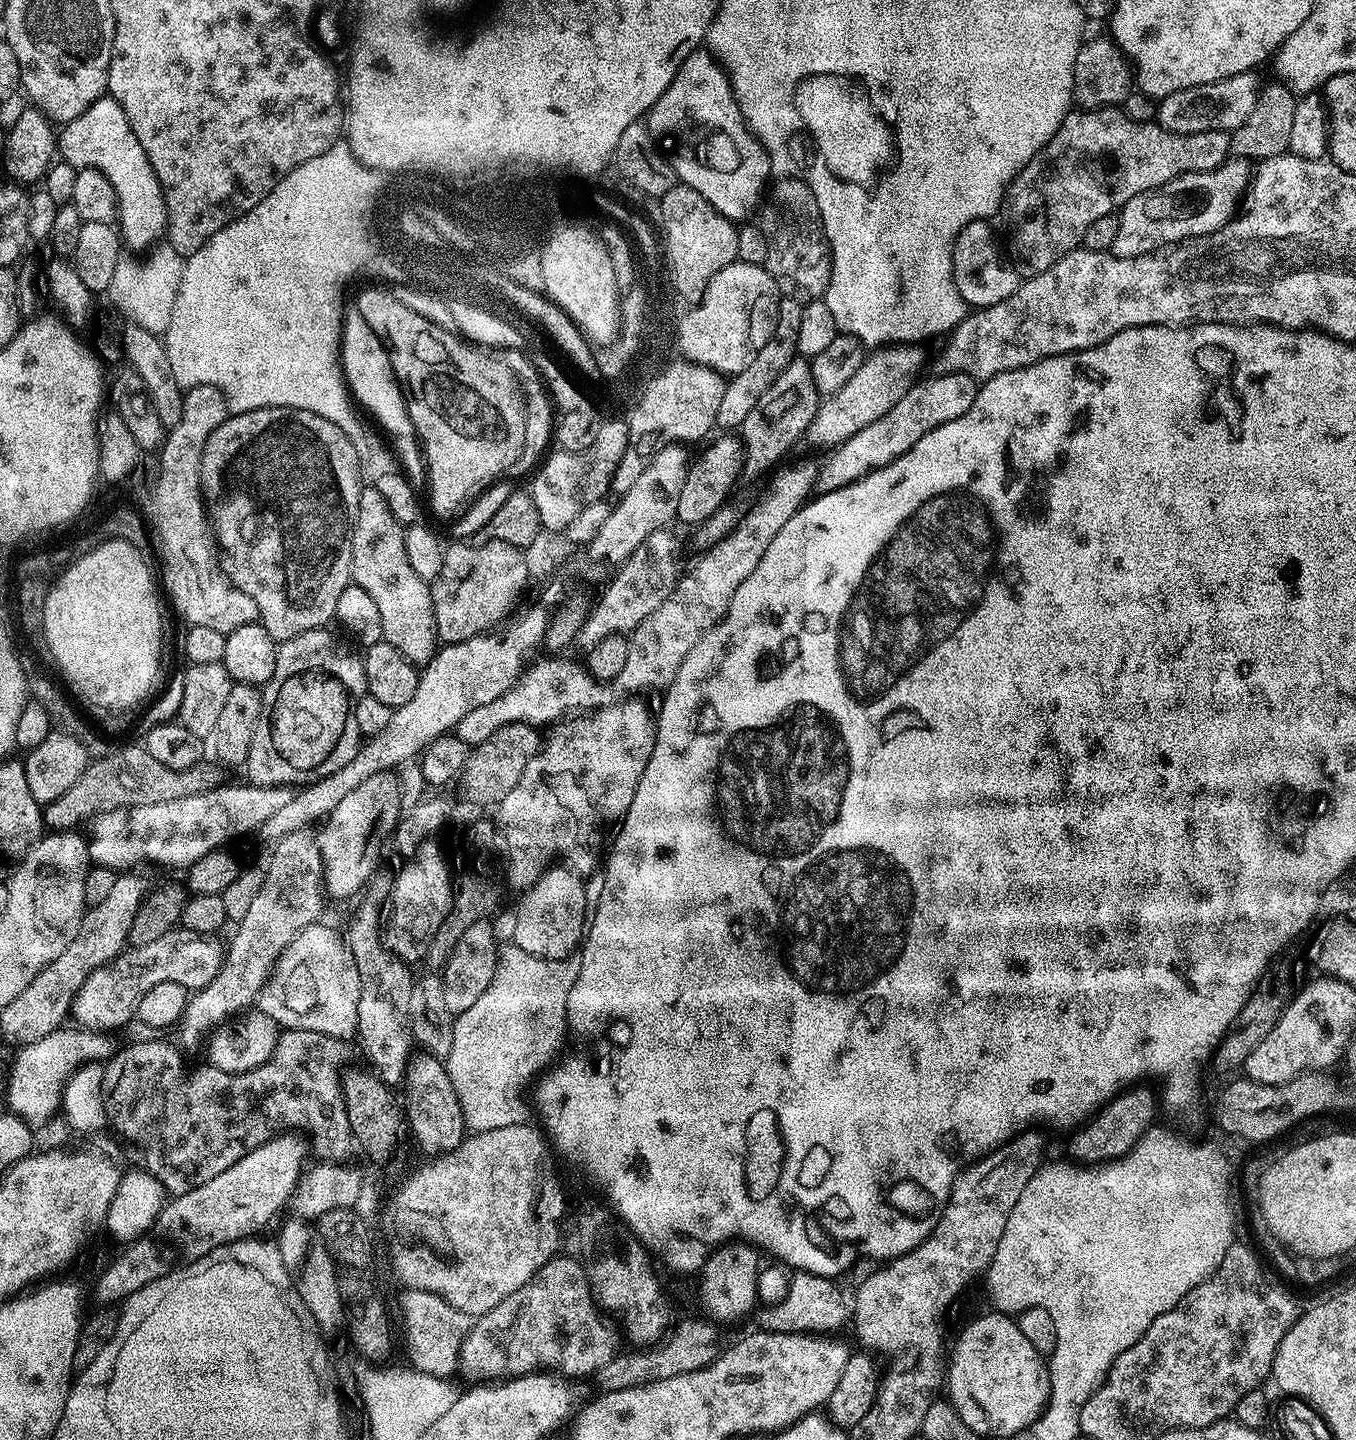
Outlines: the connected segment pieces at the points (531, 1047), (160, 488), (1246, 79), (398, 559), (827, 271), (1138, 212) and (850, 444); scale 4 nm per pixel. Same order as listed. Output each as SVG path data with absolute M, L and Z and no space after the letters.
M513 942L506 943L507 945L501 945L498 950L496 970L494 978L491 979L491 984L486 988L486 992L478 998L477 1002L474 1002L470 1006L469 1010L459 1013L455 1018L454 1026L454 1039L453 1045L450 1048L450 1054L445 1061L445 1069L450 1078L451 1086L454 1088L454 1092L458 1095L459 1105L462 1106L463 1118L465 1125L475 1132L485 1132L486 1130L496 1130L503 1126L512 1126L525 1123L528 1117L528 1104L526 1102L526 1090L529 1088L532 1080L540 1073L545 1073L561 1055L560 1050L564 1046L566 1038L570 1029L568 1027L568 1006L570 992L574 988L578 980L580 970L582 970L582 960L580 956L571 956L566 959L550 960L540 957L536 957L529 952L525 952L524 949L518 947Z
M199 384L198 387L187 389L183 395L183 398L181 399L179 420L169 429L169 432L165 435L164 442L161 444L158 450L158 457L160 456L160 460L158 462L158 478L152 483L150 479L143 478L141 475L142 473L138 472L135 473L130 480L131 484L133 483L135 485L134 490L139 502L137 502L137 505L139 506L141 513L145 517L150 518L150 520L152 516L153 521L151 520L151 523L155 535L156 532L158 535L160 535L160 544L158 540L158 556L160 552L161 558L164 559L164 584L162 580L162 588L163 591L164 588L166 591L168 591L169 602L176 608L178 615L184 616L184 620L186 622L185 625L206 626L210 630L218 630L219 632L225 634L238 630L238 626L246 626L247 624L257 623L257 621L260 619L260 615L258 614L258 606L254 606L254 598L250 598L250 594L242 594L242 590L238 590L234 585L232 585L230 578L224 573L222 556L218 551L216 537L213 533L212 526L208 518L208 509L204 507L204 497L202 491L200 490L202 452L204 451L212 433L221 426L222 422L228 418L229 414L230 413L227 409L227 400L217 387L212 387L209 384Z
M1256 70L1234 74L1218 82L1192 86L1163 97L1156 105L1155 123L1170 134L1202 134L1206 130L1231 134L1238 126L1242 126L1242 122L1246 122L1246 118L1250 118L1250 113L1254 111L1262 87L1260 74Z
M375 486L360 489L358 510L352 526L352 580L378 606L382 617L383 643L394 646L407 660L423 666L436 655L438 637L429 581L418 578L406 558L405 525L390 514L386 500Z
M780 178L774 184L767 189L766 199L758 212L760 229L766 234L766 242L770 242L768 273L774 278L781 297L801 302L821 299L832 277L832 262L826 262L826 254L832 254L832 250L824 233L818 202L810 186L801 180Z
M1229 158L1212 172L1182 174L1154 190L1146 190L1126 202L1118 215L1118 235L1111 253L1118 258L1138 258L1168 244L1179 244L1192 236L1205 236L1228 223L1236 209L1236 198L1250 180L1247 160Z
M966 374L929 375L929 380L921 379L878 422L870 422L858 434L854 434L846 443L833 449L834 454L826 464L818 470L818 488L820 492L833 492L842 486L861 480L866 474L902 458L906 450L914 446L914 442L926 438L930 430L942 426L946 422L954 422L954 418L962 418L976 397L978 382Z

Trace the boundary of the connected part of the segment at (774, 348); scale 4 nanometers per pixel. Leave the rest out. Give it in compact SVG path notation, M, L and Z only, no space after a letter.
M780 304L780 313L776 315L776 329L772 332L772 337L758 350L758 354L746 366L746 370L735 373L725 383L722 402L718 406L718 418L716 428L720 430L736 430L744 425L746 418L754 411L754 406L762 402L762 394L778 382L778 374L786 370L786 366L791 360L797 359L796 343L798 342L798 325L802 323L802 310L804 304Z

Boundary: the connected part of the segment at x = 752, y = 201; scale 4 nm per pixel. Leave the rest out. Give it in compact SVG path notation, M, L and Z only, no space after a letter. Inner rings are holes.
M711 51L691 52L682 62L674 82L666 86L662 98L654 102L646 117L648 133L656 140L656 145L668 157L681 184L690 186L718 210L718 214L733 222L744 222L757 211L762 204L762 193L769 183L768 175L773 175L772 159L756 135L748 129L736 96L732 92L732 83L724 64Z

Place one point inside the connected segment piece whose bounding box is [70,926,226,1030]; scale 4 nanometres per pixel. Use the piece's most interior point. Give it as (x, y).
(109, 998)

